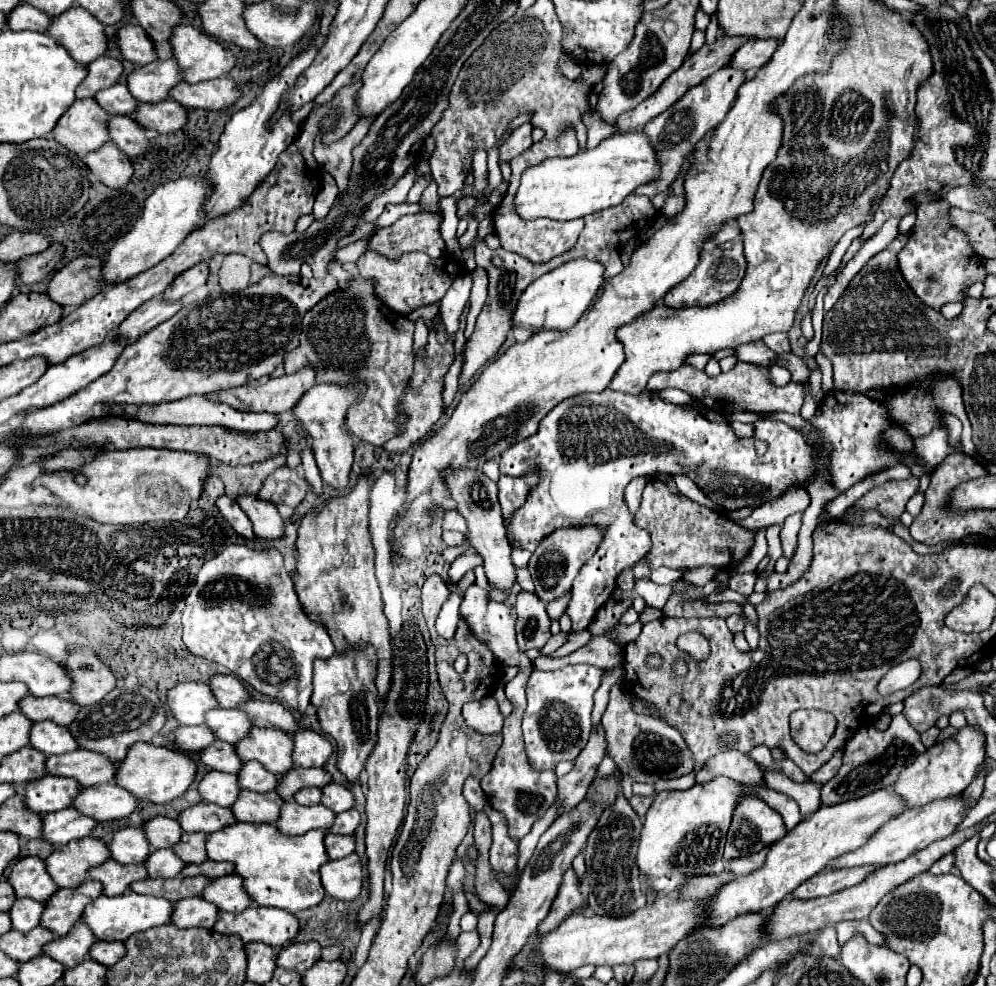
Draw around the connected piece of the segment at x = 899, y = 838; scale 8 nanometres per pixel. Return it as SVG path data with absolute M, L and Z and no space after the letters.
M963 794L929 802L923 808L911 808L909 812L899 816L897 820L891 820L889 824L885 824L885 828L881 828L881 832L877 832L877 836L873 836L873 840L869 840L869 844L853 850L853 852L847 852L845 856L839 856L837 860L831 860L829 866L833 866L833 868L851 868L851 866L863 866L863 864L887 866L887 864L905 860L913 852L927 848L931 842L937 842L937 840L943 840L945 836L951 836L957 830L957 826L967 818L969 810L971 808L967 808Z

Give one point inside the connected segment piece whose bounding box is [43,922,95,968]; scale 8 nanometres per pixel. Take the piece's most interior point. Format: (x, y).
(70, 950)

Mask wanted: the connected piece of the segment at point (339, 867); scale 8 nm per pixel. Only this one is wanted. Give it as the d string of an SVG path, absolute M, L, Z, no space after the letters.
M355 854L339 860L329 860L321 866L321 884L325 894L335 900L355 900L361 892L363 868Z

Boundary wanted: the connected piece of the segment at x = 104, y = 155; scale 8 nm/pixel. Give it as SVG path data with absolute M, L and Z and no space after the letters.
M107 142L101 148L87 152L83 164L109 188L125 186L133 174L129 158L119 152L113 142Z

